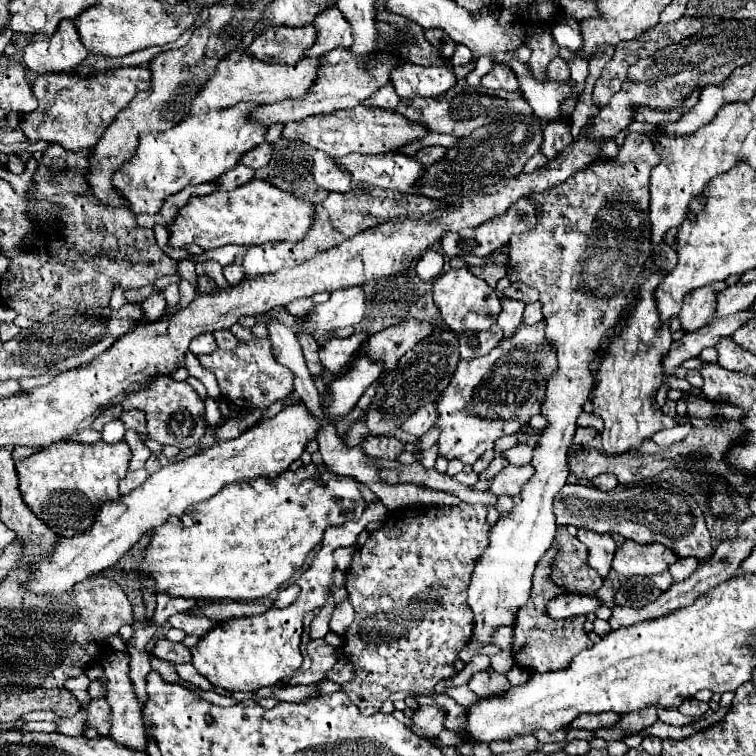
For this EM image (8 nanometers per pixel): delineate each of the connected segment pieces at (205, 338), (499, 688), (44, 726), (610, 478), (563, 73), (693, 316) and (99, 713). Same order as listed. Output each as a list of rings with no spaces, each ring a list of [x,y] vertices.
[[[206,333],[206,335],[198,335],[194,339],[194,343],[190,343],[190,351],[194,355],[200,355],[200,353],[210,353],[216,349],[216,339],[212,333]]]
[[[482,671],[482,673],[476,673],[468,687],[478,695],[478,697],[488,697],[488,695],[502,695],[502,691],[506,691],[506,687],[510,687],[506,675],[500,675],[500,673],[494,673],[494,671]]]
[[[42,721],[42,723],[24,723],[18,731],[40,731],[40,733],[50,733],[50,731],[56,731],[56,723],[48,723],[48,721]]]
[[[606,473],[606,475],[594,477],[594,479],[592,479],[592,485],[594,485],[596,489],[600,489],[600,491],[610,491],[610,489],[618,487],[618,479],[616,479],[616,475]]]
[[[560,57],[552,59],[552,61],[548,63],[548,67],[546,67],[546,75],[548,75],[548,79],[552,79],[552,81],[568,81],[568,79],[570,79],[568,63],[566,63],[564,59],[560,59]]]
[[[700,287],[684,297],[682,305],[682,327],[684,331],[696,331],[712,321],[716,311],[716,291],[712,287]]]
[[[90,699],[86,705],[88,711],[88,727],[96,729],[102,737],[108,737],[110,733],[110,705],[106,699]]]

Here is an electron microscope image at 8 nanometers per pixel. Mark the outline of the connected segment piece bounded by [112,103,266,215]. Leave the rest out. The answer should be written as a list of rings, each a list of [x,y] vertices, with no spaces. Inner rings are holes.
[[[238,103],[232,109],[188,117],[168,131],[140,135],[136,155],[112,175],[114,189],[126,199],[130,211],[154,215],[162,209],[166,197],[180,193],[188,185],[218,179],[222,173],[234,169],[242,155],[252,147],[264,143],[266,127],[250,119],[252,109],[256,107],[260,105]]]

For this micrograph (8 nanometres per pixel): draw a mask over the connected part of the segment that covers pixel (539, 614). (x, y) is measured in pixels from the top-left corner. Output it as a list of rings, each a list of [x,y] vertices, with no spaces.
[[[556,541],[552,543],[550,551],[542,557],[542,561],[536,567],[534,579],[532,579],[532,593],[528,603],[518,611],[516,623],[514,623],[514,643],[512,643],[512,657],[518,667],[528,671],[530,675],[534,673],[546,673],[546,671],[560,671],[566,669],[578,651],[592,647],[594,643],[588,639],[584,631],[586,617],[570,617],[570,619],[550,619],[546,617],[546,603],[558,595],[564,595],[566,591],[558,587],[550,575],[552,575],[552,565],[554,565],[554,555],[558,551]]]

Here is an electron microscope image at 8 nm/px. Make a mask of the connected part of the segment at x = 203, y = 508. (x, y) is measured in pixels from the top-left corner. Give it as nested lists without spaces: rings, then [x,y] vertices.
[[[308,463],[298,471],[284,471],[280,475],[254,479],[254,483],[232,483],[224,487],[214,499],[188,507],[178,519],[166,521],[154,529],[152,541],[142,553],[140,573],[154,577],[160,591],[172,597],[202,599],[202,601],[258,601],[284,583],[288,583],[296,571],[302,569],[308,553],[322,543],[322,535],[328,527],[358,521],[366,509],[366,499],[360,495],[354,477],[340,477],[328,469],[328,465]]]

